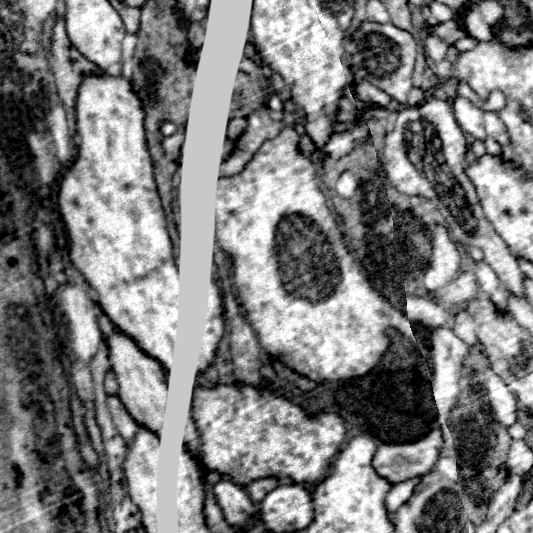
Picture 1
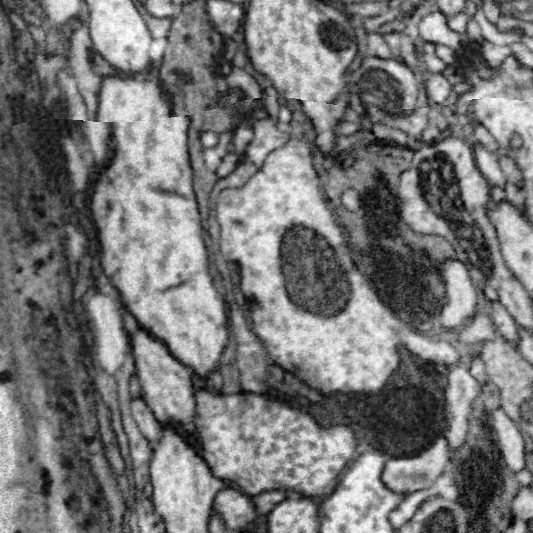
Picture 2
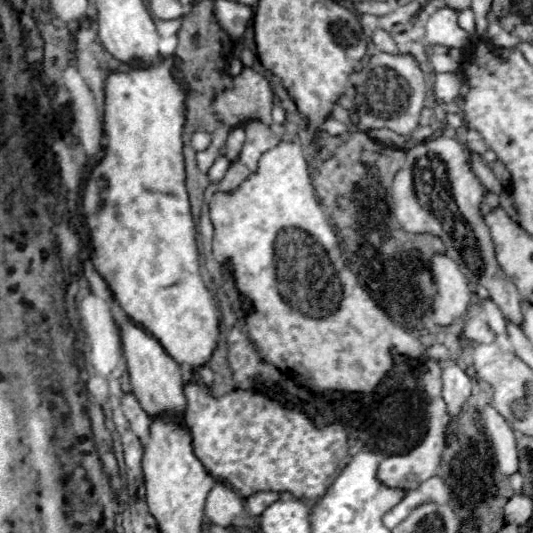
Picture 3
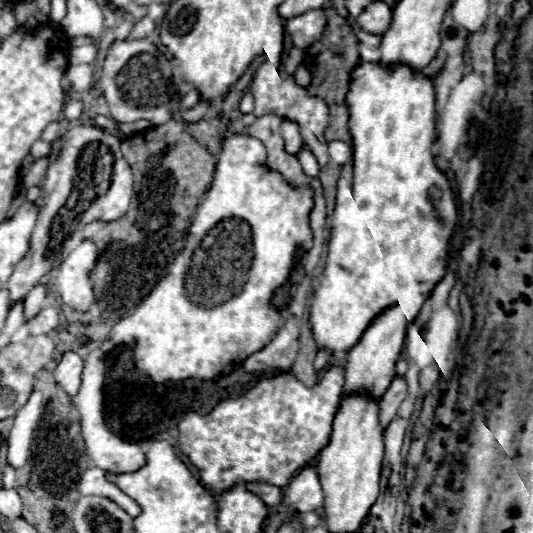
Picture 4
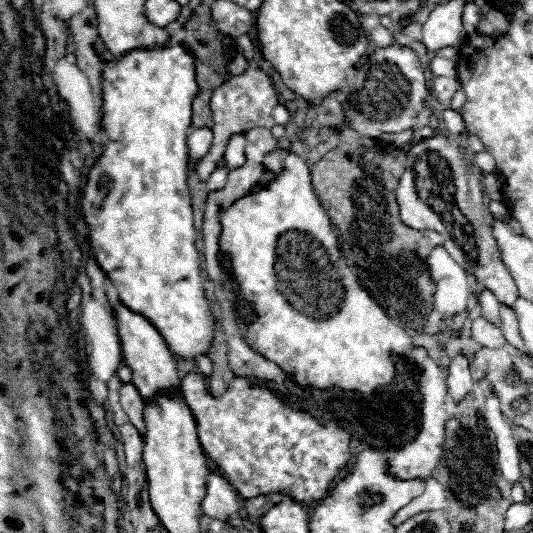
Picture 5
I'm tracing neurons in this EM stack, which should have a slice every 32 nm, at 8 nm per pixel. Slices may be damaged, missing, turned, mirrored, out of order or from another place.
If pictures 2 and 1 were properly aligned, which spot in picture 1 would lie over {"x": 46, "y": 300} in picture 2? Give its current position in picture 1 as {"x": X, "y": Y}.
{"x": 20, "y": 296}

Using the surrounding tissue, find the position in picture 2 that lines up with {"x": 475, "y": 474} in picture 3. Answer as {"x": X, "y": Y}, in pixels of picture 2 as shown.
{"x": 483, "y": 474}

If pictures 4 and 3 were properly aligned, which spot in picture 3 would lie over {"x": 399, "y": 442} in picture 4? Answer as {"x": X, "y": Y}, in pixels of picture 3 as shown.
{"x": 127, "y": 453}

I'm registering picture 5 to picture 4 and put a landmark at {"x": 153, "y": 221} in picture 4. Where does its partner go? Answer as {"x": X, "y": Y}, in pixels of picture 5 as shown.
{"x": 373, "y": 232}

